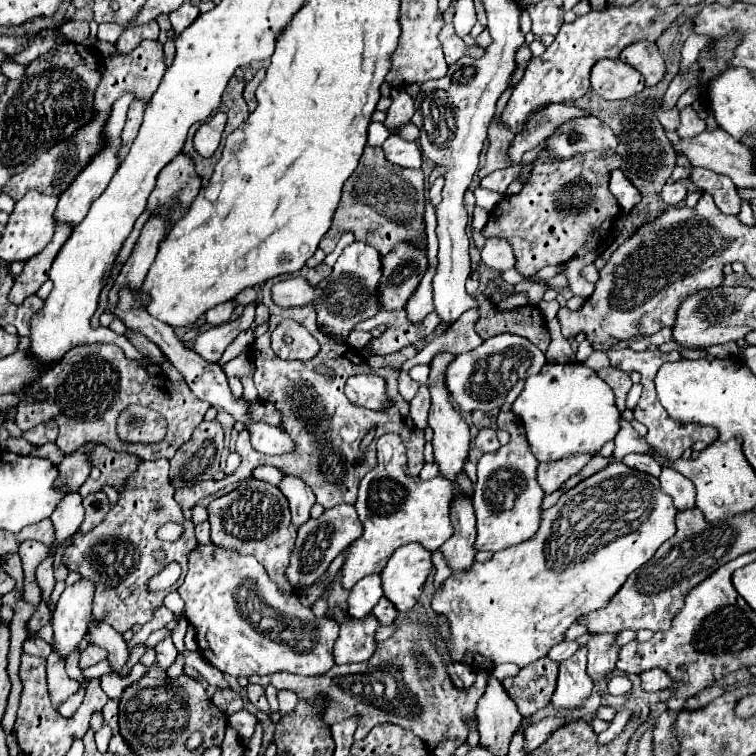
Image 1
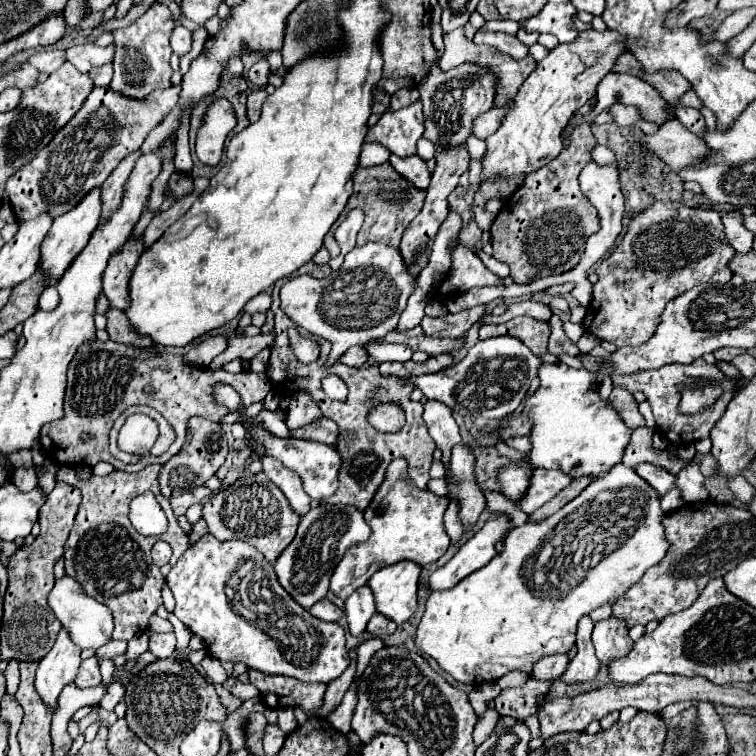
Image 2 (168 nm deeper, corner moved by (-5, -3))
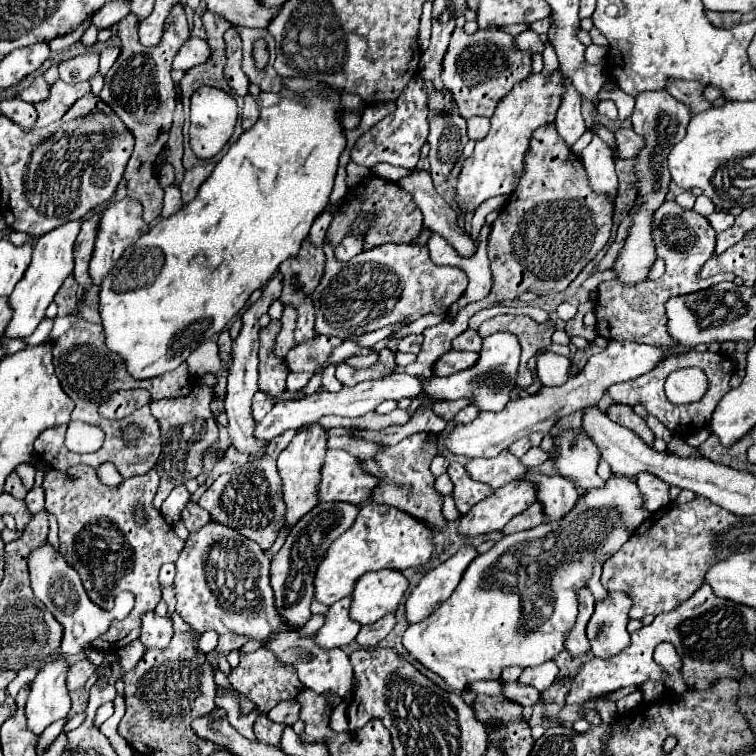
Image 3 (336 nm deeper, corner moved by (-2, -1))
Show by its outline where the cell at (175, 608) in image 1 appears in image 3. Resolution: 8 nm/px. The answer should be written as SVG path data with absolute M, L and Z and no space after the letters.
M165 563L159 571L159 583L161 587L167 587L169 583L173 583L173 577L175 577L175 565L173 563Z

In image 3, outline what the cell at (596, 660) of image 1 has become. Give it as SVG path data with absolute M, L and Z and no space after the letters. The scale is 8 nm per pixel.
M609 593L601 603L595 603L595 613L587 623L587 637L595 657L613 657L629 645L629 609L631 599L625 593Z

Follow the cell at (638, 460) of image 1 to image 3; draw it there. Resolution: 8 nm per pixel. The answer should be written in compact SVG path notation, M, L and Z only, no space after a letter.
M639 473L637 485L639 485L639 491L643 495L645 507L651 513L671 503L669 501L669 485L665 485L665 481L661 481L659 477L653 477L651 473Z

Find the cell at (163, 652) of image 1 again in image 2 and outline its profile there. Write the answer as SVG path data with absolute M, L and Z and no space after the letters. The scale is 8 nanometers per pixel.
M158 633L148 639L148 651L154 653L156 657L166 657L172 655L176 649L176 637L174 633Z

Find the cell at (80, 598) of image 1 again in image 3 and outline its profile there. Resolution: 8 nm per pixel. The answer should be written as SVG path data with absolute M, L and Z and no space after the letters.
M57 653L45 667L39 669L35 681L31 683L31 695L27 699L27 727L33 733L43 733L47 725L67 717L71 699L67 693L67 679L69 663L65 655Z

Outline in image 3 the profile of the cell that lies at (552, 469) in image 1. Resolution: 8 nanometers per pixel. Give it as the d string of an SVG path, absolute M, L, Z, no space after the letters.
M525 479L511 481L477 503L467 515L463 515L459 531L465 535L481 535L503 529L515 515L523 513L535 501L537 485Z

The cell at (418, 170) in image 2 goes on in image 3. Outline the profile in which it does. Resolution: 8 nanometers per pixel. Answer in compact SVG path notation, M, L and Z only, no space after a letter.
M413 169L397 183L413 197L415 205L421 209L423 225L427 229L433 229L435 233L443 235L457 249L461 257L471 257L475 253L475 245L471 243L469 235L457 227L457 213L435 191L429 171Z

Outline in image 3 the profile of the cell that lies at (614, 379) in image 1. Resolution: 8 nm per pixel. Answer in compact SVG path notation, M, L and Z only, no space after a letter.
M613 403L613 405L609 405L609 407L605 409L605 413L607 413L607 417L609 417L611 421L615 421L615 423L619 423L619 425L623 425L623 427L635 431L647 445L653 443L655 435L651 433L651 429L647 427L647 423L645 423L629 405Z

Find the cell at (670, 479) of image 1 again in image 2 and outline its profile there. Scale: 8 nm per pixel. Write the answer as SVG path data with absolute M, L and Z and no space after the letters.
M674 487L672 491L668 491L668 495L664 495L662 497L662 511L666 513L666 511L674 511L676 507L680 507L680 505L684 505L684 501L680 499L680 491Z

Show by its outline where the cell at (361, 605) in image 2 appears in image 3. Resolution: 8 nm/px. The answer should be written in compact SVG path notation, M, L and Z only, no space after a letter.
M351 595L343 597L341 601L329 607L325 625L317 631L317 637L315 637L317 645L325 649L343 647L357 637L361 625L357 625L357 621L349 617L349 605L351 605Z

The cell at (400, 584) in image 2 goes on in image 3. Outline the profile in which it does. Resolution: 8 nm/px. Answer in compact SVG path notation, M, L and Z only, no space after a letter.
M397 569L365 573L357 579L353 589L353 603L349 611L351 619L359 621L361 625L371 625L387 613L395 615L407 587L407 577Z

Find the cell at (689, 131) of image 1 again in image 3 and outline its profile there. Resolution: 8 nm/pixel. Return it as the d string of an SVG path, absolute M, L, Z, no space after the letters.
M673 79L669 81L669 85L665 87L669 95L673 95L677 101L681 101L683 105L689 107L691 115L697 115L697 113L703 113L705 109L711 107L709 101L703 99L703 87L705 85L699 85L697 81L681 81L681 79Z

